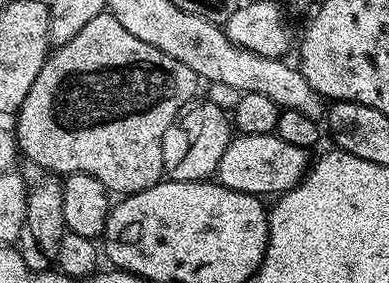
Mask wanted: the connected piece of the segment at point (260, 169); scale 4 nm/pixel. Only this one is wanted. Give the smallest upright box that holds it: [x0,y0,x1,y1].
[216,133,312,196]

